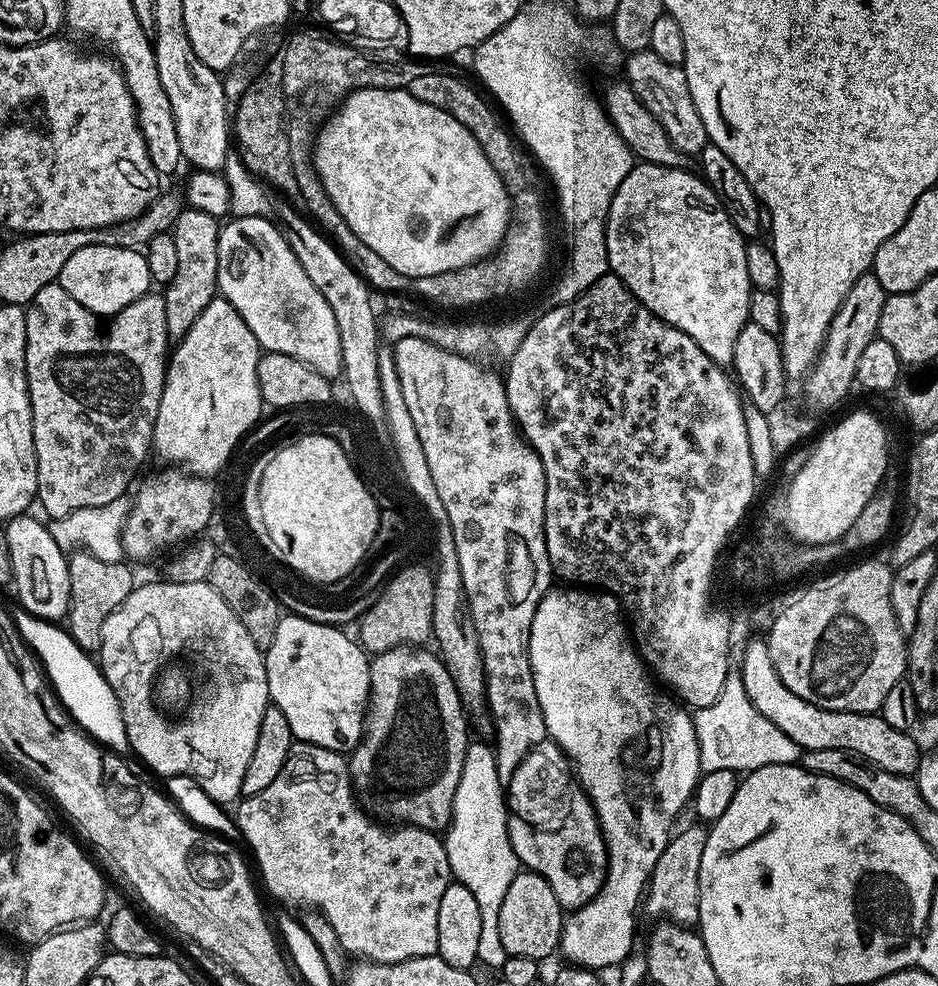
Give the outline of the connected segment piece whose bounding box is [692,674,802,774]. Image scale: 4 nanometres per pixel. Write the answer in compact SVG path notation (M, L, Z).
M729 674L722 686L722 694L710 706L695 709L692 716L698 738L701 773L710 770L730 770L747 774L762 766L795 764L801 759L802 749L790 734L780 730L766 714L762 714L750 702L746 686L738 674Z

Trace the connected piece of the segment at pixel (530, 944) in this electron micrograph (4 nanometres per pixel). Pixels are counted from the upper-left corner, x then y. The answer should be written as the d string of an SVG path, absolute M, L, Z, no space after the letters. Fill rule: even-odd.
M520 870L513 878L498 913L498 934L508 956L530 957L543 961L559 949L564 927L564 909L550 889L550 884L536 872Z

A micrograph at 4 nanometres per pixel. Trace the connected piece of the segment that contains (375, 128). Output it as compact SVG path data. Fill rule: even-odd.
M358 88L343 97L341 104L344 105L323 121L322 131L314 145L314 171L320 175L321 186L334 202L338 214L342 214L346 226L350 226L350 230L354 230L354 234L358 234L358 238L362 238L362 242L366 242L366 246L386 262L386 266L393 268L397 277L410 276L416 281L444 271L458 270L482 260L503 243L512 222L512 197L504 189L498 170L490 166L490 158L486 158L482 146L478 146L474 134L470 134L458 118L446 114L446 110L438 110L438 106L430 106L430 102L418 102L407 88Z

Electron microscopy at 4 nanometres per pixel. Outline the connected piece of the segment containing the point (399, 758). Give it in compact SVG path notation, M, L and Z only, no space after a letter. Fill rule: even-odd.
M405 646L377 652L371 657L371 692L364 717L364 736L350 752L348 772L352 775L352 787L364 811L373 817L381 821L396 820L392 822L400 826L444 830L451 822L455 790L462 775L470 737L468 720L464 717L466 707L456 683L443 659L435 651L428 650L424 646Z

